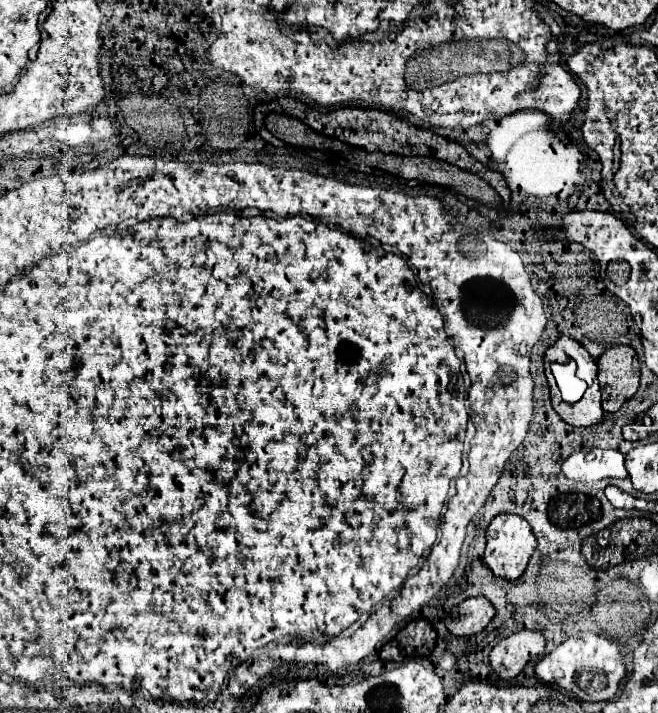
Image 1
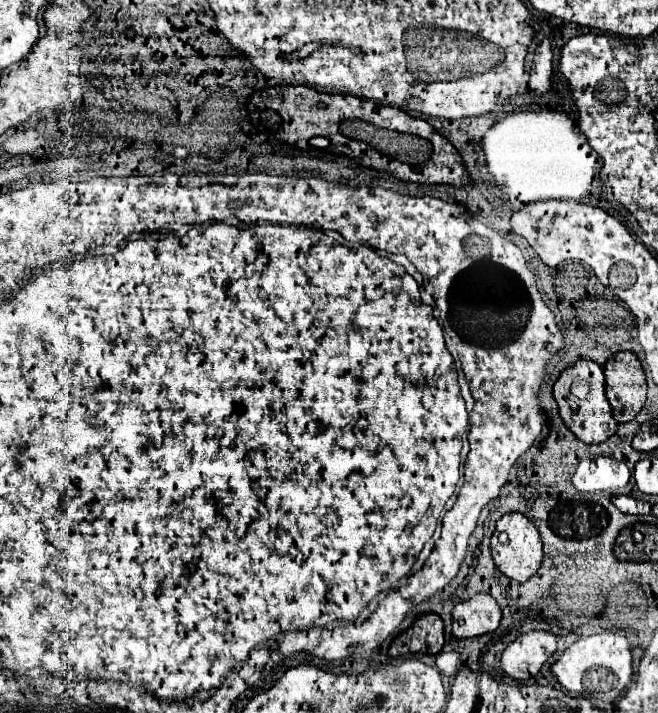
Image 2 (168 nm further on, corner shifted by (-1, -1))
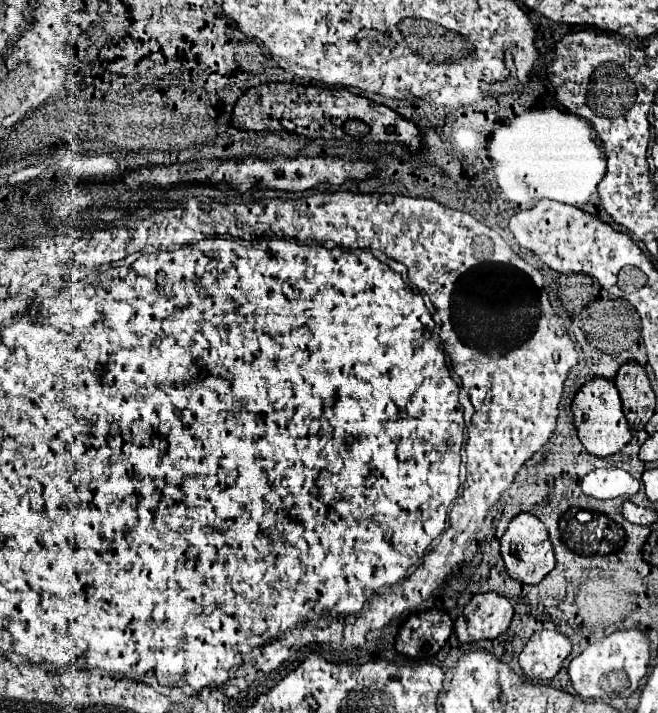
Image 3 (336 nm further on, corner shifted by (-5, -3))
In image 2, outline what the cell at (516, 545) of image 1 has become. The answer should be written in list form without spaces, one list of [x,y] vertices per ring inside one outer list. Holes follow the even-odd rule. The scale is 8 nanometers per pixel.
[[[511,512],[505,514],[497,522],[497,530],[491,536],[491,550],[497,568],[511,580],[525,582],[529,580],[541,566],[543,560],[543,546],[539,530],[533,522],[519,514]],[[499,532],[507,532],[507,542],[501,544],[497,540]]]

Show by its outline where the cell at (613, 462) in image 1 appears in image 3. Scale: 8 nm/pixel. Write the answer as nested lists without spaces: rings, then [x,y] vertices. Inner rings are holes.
[[[597,468],[591,470],[581,480],[583,492],[591,498],[601,498],[601,500],[631,496],[639,490],[639,486],[641,486],[639,480],[621,468]]]

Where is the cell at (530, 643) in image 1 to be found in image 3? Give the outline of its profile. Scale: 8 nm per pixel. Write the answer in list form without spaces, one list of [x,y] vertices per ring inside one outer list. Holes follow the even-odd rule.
[[[557,630],[535,632],[519,654],[519,666],[527,680],[551,680],[571,652],[571,642]]]

